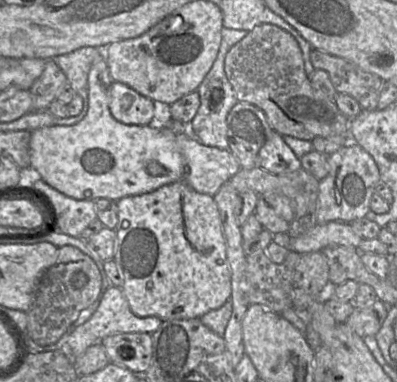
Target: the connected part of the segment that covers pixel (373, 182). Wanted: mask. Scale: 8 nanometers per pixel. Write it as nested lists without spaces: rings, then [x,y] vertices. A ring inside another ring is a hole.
[[[349,142],[335,153],[328,156],[329,172],[319,182],[319,192],[316,206],[318,224],[330,221],[351,223],[356,219],[365,218],[370,211],[370,199],[375,186],[380,182],[378,167],[362,147]]]

